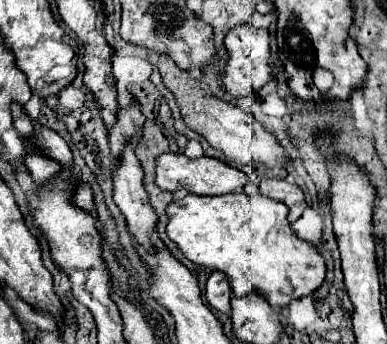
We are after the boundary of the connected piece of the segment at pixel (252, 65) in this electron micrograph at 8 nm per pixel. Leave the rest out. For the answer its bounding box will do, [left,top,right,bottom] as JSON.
[223,23,273,99]

